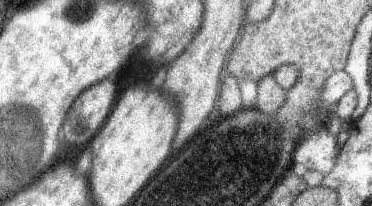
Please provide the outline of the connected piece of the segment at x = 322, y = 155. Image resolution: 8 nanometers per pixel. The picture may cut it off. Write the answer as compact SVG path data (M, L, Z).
M317 127L299 143L299 148L294 150L293 161L301 162L307 170L315 170L326 175L338 164L341 152L337 136L328 128Z

